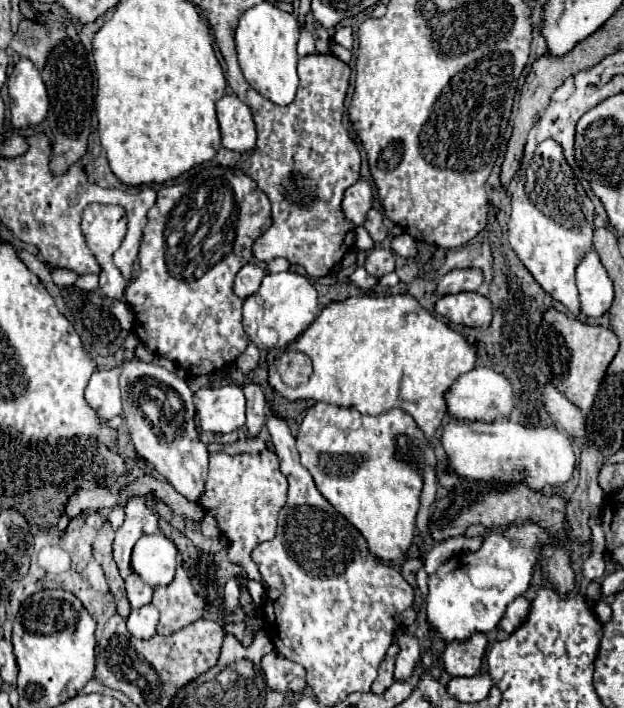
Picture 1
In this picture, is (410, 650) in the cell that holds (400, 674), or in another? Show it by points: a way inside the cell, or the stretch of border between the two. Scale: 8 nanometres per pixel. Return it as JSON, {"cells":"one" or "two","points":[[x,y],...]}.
{"cells":"one","points":[[410,662]]}

